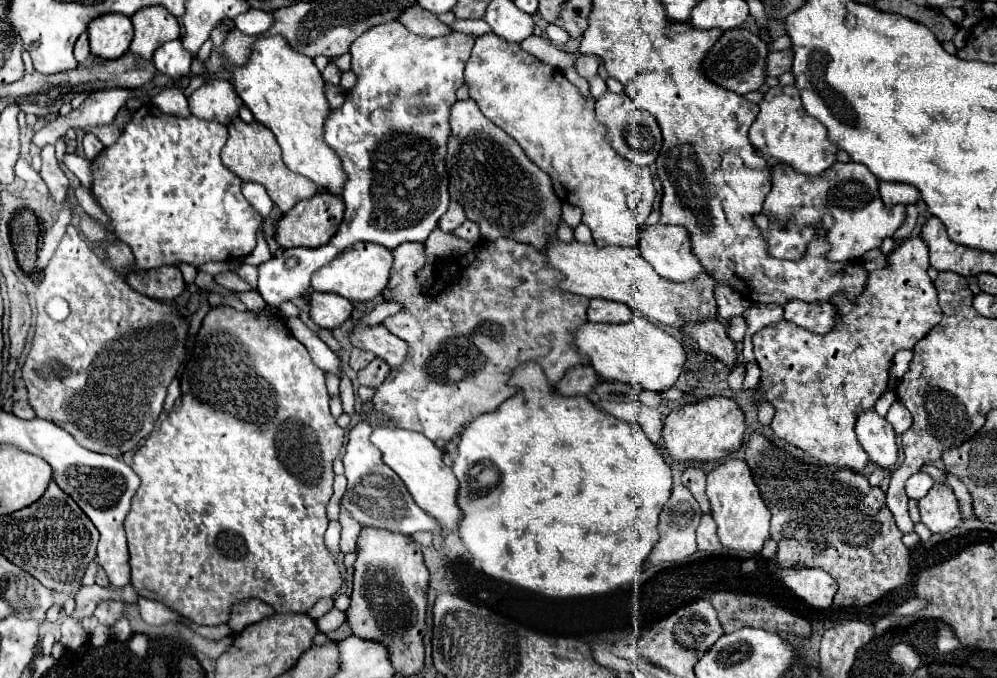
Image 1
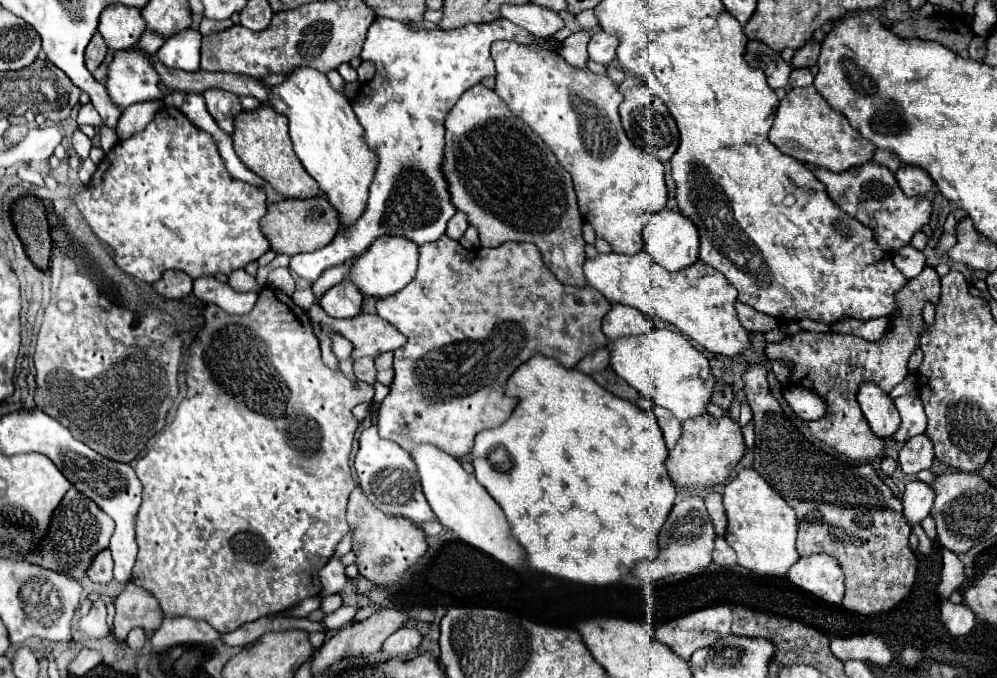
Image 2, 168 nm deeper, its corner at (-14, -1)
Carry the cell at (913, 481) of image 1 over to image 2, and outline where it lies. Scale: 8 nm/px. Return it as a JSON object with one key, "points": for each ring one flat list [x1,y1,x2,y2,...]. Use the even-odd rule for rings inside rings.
{"points":[[920,479,908,481,906,491,902,495,902,505,904,505,904,515,910,525,920,523,932,509,934,505,934,489,928,483,922,483]]}

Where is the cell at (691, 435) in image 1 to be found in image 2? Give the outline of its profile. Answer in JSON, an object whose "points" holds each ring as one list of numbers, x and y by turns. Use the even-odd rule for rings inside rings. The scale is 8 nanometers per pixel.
{"points":[[698,415,682,423,682,435,666,459,666,469,678,489,696,489,724,483,744,455,742,427,730,415]]}

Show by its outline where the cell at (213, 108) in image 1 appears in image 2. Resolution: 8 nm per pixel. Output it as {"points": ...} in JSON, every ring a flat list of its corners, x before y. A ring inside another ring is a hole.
{"points":[[208,89,204,93,204,99,206,99,208,113,214,117,218,127,224,133,232,135,234,133,234,117,242,111,240,97,234,93,226,93,222,89]]}

